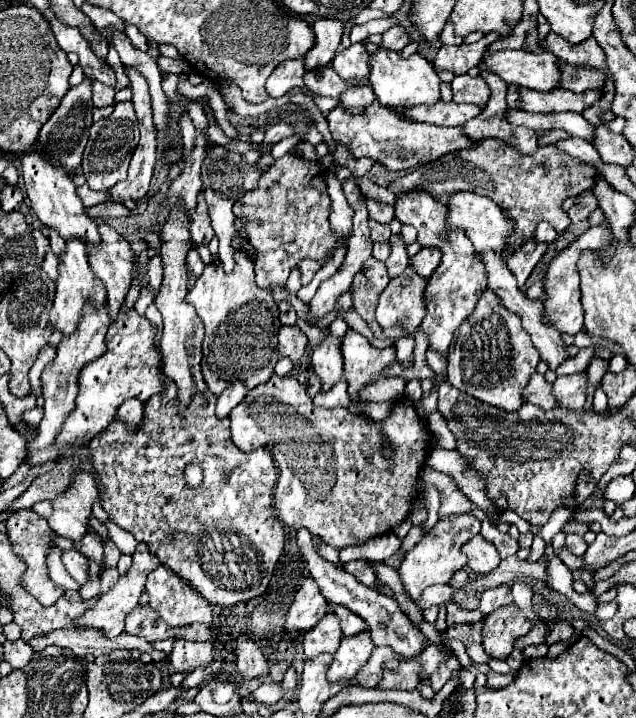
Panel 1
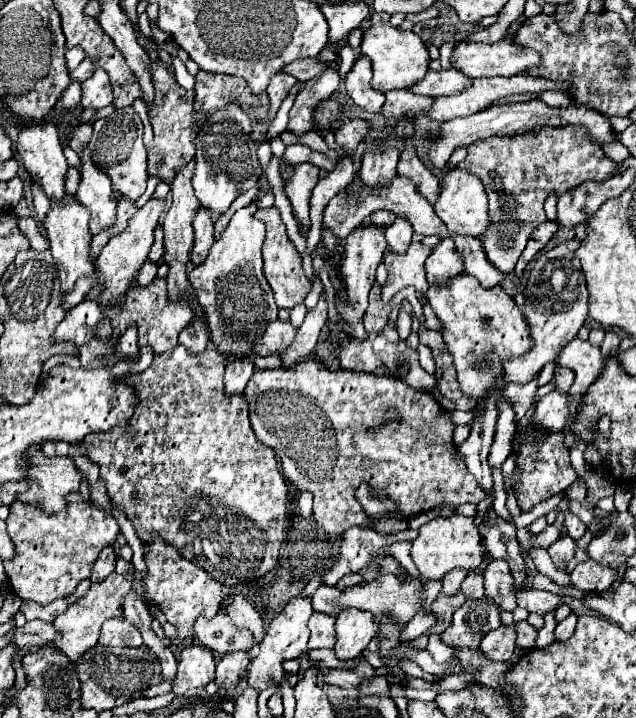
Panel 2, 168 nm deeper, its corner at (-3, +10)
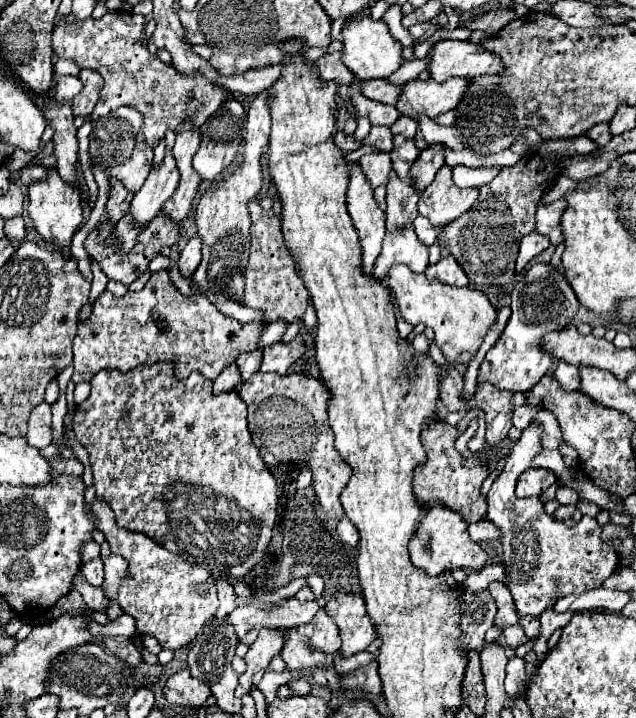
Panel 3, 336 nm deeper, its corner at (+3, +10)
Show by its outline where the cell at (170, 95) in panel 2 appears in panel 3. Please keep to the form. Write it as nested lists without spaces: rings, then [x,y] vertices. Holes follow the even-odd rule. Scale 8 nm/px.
[[[111,12],[99,20],[87,18],[75,24],[67,24],[59,18],[53,30],[53,52],[61,58],[75,60],[79,68],[89,68],[101,74],[105,86],[101,88],[99,102],[91,114],[93,122],[119,106],[131,106],[143,114],[145,142],[155,148],[167,128],[175,130],[185,120],[201,126],[223,102],[231,98],[231,92],[213,86],[207,78],[201,78],[201,74],[185,78],[185,74],[177,72],[171,64],[161,62],[143,46],[145,24],[145,16],[135,12]]]

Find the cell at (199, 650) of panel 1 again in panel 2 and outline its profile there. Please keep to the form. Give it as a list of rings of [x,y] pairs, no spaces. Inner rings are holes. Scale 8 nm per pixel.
[[[185,646],[179,654],[179,670],[173,682],[173,692],[177,696],[185,694],[189,688],[205,686],[215,676],[215,656],[205,646]]]

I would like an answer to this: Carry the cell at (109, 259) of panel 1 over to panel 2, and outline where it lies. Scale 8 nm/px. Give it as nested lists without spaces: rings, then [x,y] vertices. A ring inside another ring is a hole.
[[[87,146],[81,154],[81,162],[83,162],[81,184],[77,188],[75,198],[81,206],[85,206],[91,212],[89,230],[95,236],[113,226],[115,212],[117,212],[117,200],[113,198],[111,180],[107,178],[107,174],[93,166],[91,152]]]

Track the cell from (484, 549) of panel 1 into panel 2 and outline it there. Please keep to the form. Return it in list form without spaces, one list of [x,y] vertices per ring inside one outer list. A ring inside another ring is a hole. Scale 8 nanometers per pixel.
[[[489,558],[487,566],[483,570],[483,578],[485,578],[485,594],[489,598],[493,598],[495,602],[499,602],[499,606],[507,612],[515,610],[517,602],[515,602],[515,586],[513,586],[513,576],[509,572],[507,562],[503,560],[495,560]]]

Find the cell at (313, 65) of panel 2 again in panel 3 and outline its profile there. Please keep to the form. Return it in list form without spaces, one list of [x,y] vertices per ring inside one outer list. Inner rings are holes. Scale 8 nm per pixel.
[[[267,66],[267,68],[253,68],[245,74],[221,76],[221,86],[231,90],[233,94],[259,94],[265,92],[273,82],[279,80],[281,66]]]

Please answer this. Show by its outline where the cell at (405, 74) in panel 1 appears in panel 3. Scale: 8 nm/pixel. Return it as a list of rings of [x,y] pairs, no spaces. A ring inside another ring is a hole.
[[[367,14],[355,16],[343,26],[341,42],[343,42],[341,60],[359,80],[389,78],[403,64],[403,56],[401,56],[403,46],[397,40],[393,40],[393,36],[389,34],[389,28],[383,20],[373,20]]]

